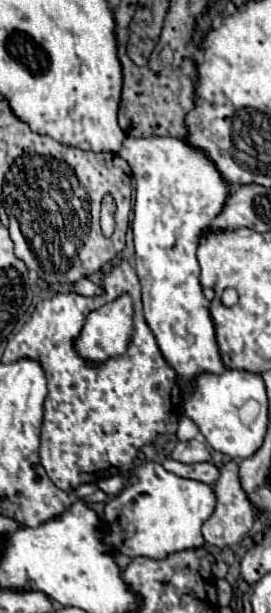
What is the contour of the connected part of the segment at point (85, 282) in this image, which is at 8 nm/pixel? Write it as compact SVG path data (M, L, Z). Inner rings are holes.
M81 279L75 287L69 287L69 291L75 291L75 293L81 293L81 295L101 295L103 293L103 287L101 285L95 285L91 279Z

